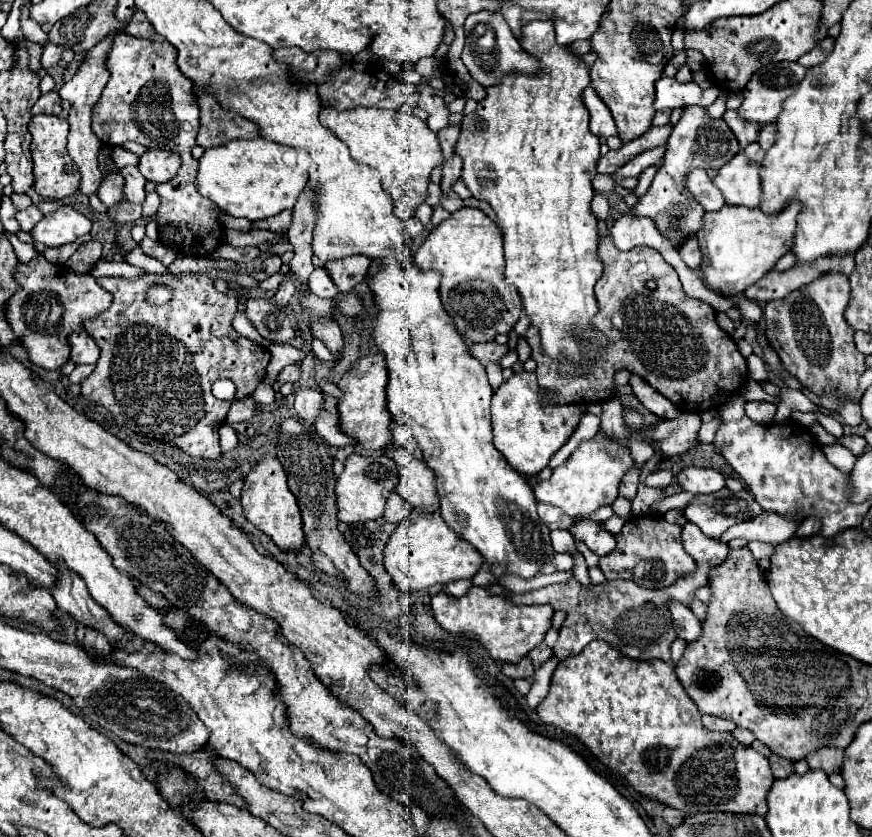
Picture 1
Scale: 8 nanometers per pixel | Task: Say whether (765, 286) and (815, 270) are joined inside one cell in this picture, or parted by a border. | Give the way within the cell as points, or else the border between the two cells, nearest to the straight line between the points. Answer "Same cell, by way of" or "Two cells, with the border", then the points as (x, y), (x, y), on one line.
Same cell, by way of (790, 281)

